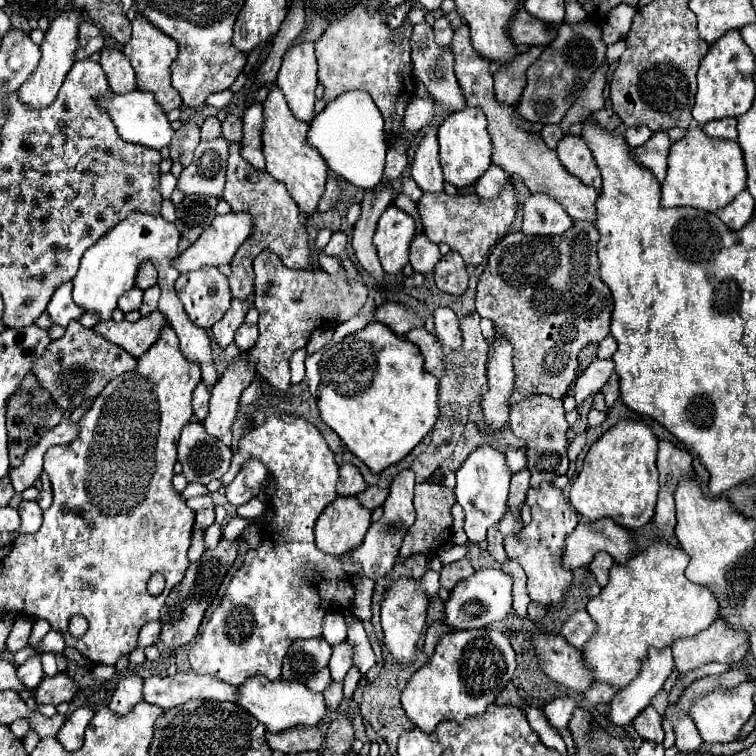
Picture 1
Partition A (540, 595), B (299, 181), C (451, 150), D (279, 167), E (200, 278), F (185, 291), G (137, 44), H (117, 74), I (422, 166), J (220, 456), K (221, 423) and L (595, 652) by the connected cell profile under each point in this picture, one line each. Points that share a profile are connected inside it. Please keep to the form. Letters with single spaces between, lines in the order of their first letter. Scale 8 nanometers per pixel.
A
B D
C
E F
G
H
I
J
K
L

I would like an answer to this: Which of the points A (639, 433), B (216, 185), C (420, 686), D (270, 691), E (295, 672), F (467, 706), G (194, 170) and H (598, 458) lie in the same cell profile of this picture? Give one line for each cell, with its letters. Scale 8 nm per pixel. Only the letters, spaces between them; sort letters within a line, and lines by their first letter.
A H
B G
C F
D
E

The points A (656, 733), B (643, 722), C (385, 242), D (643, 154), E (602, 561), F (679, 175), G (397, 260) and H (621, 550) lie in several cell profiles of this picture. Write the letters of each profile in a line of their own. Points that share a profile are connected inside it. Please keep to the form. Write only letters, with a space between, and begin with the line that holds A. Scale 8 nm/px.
A B
C G
D
E
F
H

